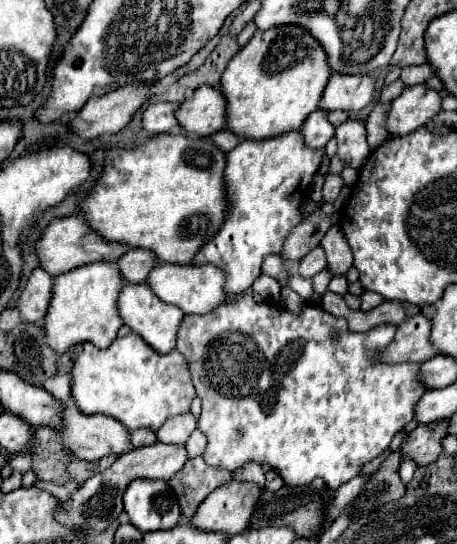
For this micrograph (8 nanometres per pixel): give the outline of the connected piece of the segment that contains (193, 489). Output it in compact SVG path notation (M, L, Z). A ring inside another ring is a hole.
M201 457L189 459L185 467L169 481L169 487L175 491L175 499L179 499L181 519L191 521L197 507L203 499L217 487L231 481L231 471L209 467Z

